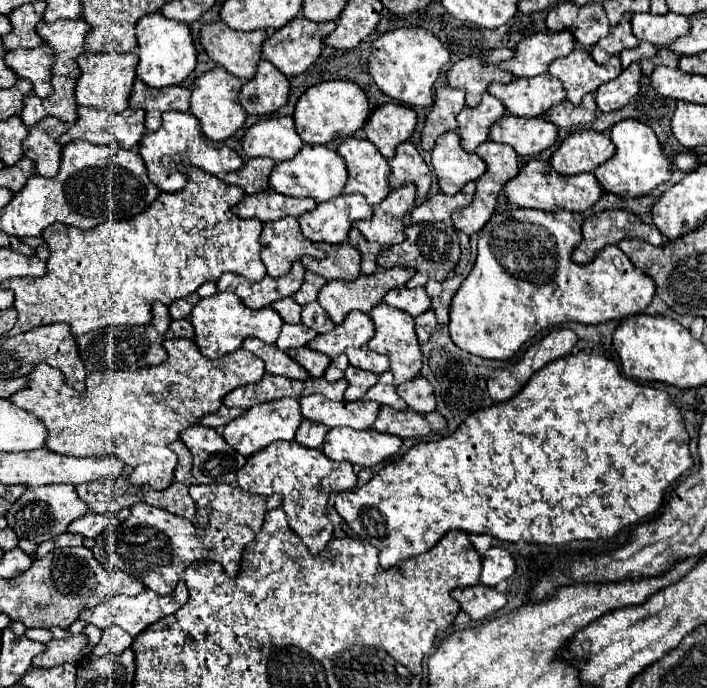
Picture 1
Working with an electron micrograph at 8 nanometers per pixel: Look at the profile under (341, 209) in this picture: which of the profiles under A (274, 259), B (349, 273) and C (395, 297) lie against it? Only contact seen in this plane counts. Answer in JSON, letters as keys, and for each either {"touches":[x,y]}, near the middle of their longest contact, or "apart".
{"A":{"touches":[303,233]},"B":{"touches":[329,242]},"C":"apart"}

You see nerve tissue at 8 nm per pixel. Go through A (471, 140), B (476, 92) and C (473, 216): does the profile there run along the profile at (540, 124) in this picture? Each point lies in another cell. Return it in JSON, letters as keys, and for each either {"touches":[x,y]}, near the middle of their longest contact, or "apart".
{"A":{"touches":[494,123]},"B":"apart","C":{"touches":[507,144]}}

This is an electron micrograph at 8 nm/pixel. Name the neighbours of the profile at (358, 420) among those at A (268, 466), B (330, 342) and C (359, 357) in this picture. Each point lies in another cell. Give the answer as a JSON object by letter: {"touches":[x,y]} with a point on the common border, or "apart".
{"A":"apart","B":"apart","C":"apart"}

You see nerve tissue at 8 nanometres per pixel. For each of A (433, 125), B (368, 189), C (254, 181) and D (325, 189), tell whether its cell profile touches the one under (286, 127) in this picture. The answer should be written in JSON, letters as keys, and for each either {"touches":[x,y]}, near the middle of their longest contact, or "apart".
{"A":"apart","B":"apart","C":{"touches":[265,156]},"D":{"touches":[293,156]}}

